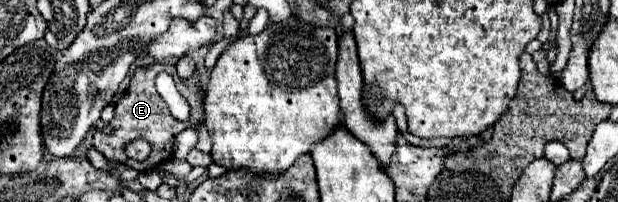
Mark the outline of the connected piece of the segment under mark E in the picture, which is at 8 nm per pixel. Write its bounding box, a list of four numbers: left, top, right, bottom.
[92,62,204,172]

